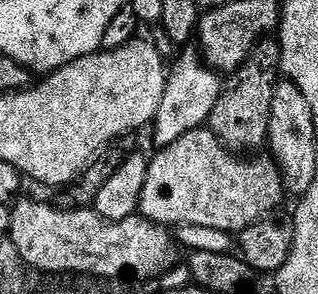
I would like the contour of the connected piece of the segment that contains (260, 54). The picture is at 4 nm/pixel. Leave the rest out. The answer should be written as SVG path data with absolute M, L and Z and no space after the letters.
M268 37L260 43L258 43L253 50L249 53L249 57L238 69L226 80L221 97L217 101L217 105L213 105L213 113L209 120L209 129L212 131L219 140L223 142L223 146L236 152L236 153L255 153L259 146L264 146L267 143L267 130L269 129L269 109L273 109L273 93L275 92L275 86L281 82L281 64L283 62L283 49L278 42L274 43L274 38Z

